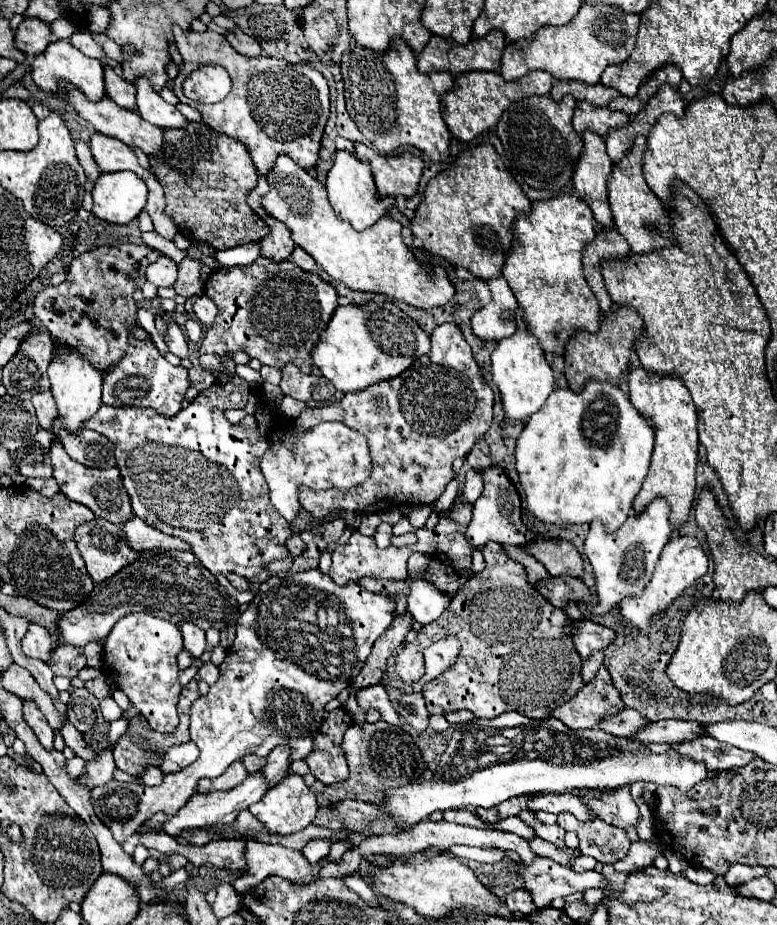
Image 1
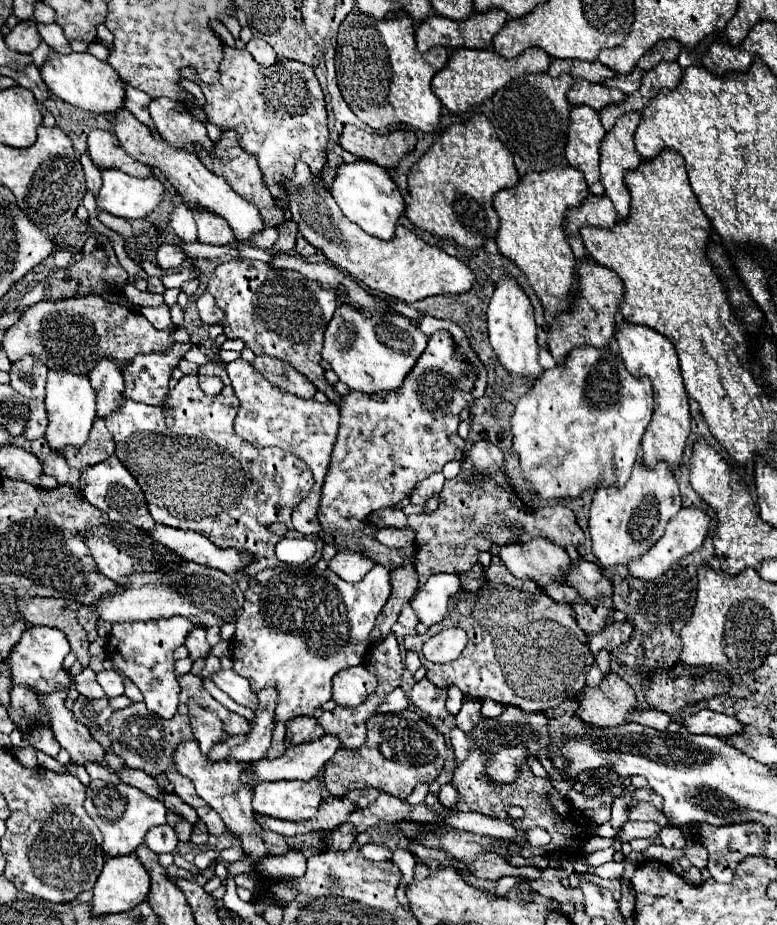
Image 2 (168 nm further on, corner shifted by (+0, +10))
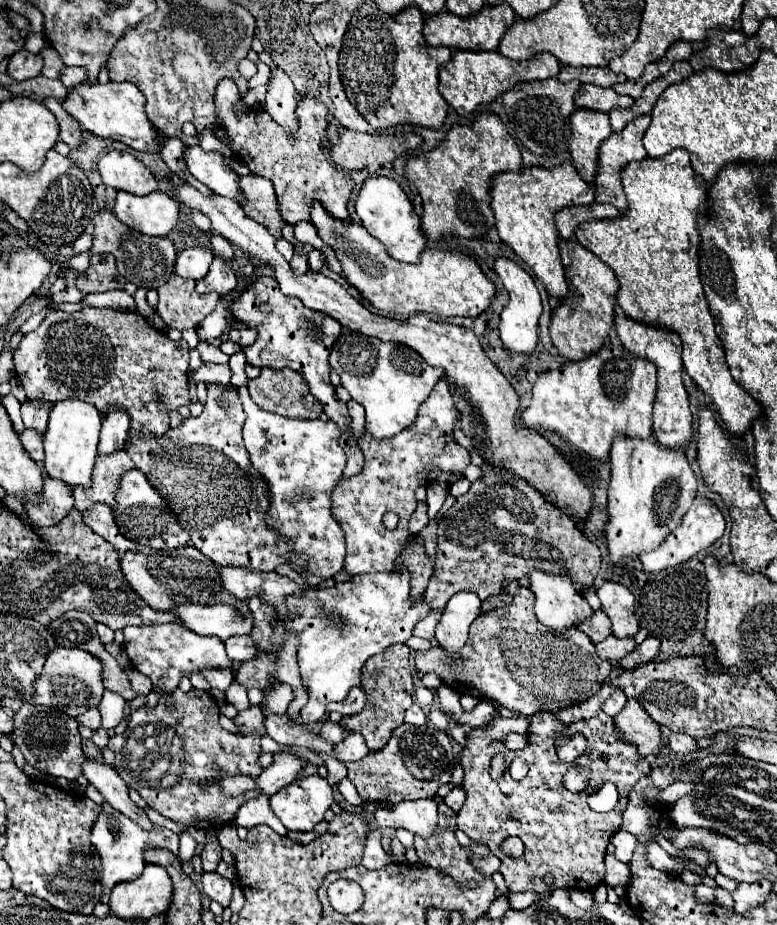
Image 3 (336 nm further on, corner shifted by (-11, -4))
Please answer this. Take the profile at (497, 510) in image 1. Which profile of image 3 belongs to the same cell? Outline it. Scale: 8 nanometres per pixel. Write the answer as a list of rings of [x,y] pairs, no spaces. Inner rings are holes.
[[[541,570],[529,574],[531,592],[535,594],[537,620],[553,630],[577,628],[579,622],[591,618],[593,610],[581,598],[567,576],[549,576]]]

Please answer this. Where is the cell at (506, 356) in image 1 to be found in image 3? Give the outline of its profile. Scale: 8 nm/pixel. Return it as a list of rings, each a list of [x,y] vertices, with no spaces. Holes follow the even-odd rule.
[[[497,256],[495,258],[495,272],[497,276],[503,280],[505,288],[509,290],[509,304],[503,308],[501,312],[501,324],[499,324],[499,332],[501,332],[501,340],[505,344],[507,350],[511,352],[523,352],[523,354],[531,354],[537,348],[537,322],[541,316],[541,298],[539,298],[539,290],[533,282],[533,278],[513,260],[505,258],[505,256]]]

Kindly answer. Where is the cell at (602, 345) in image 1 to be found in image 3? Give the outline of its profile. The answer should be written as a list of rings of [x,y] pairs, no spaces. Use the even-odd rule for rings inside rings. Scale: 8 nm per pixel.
[[[559,238],[559,252],[569,278],[569,294],[559,302],[557,310],[553,312],[549,334],[565,360],[583,360],[589,354],[595,354],[609,336],[607,330],[613,326],[615,294],[619,282],[613,270],[605,266],[599,258],[595,258],[595,254],[585,250],[579,242]]]

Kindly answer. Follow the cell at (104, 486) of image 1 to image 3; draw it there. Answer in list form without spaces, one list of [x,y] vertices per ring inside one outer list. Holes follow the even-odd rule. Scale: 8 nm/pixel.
[[[131,470],[123,474],[119,492],[117,492],[117,508],[115,508],[115,522],[119,526],[119,532],[127,540],[135,540],[141,546],[151,546],[157,550],[175,550],[189,544],[189,534],[179,526],[175,514],[171,514],[167,502],[155,492],[155,488],[149,484],[147,476],[143,476],[139,470]]]

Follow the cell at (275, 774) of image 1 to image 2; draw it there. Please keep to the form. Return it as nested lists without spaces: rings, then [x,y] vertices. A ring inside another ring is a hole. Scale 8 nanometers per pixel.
[[[300,716],[300,718],[294,718],[286,724],[286,738],[290,740],[290,746],[308,744],[312,740],[318,740],[320,736],[324,736],[324,730],[316,722],[316,718]]]

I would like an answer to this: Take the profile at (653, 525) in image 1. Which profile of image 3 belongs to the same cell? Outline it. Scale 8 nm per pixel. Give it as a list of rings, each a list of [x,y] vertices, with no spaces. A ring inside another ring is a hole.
[[[655,436],[641,438],[615,438],[611,446],[611,484],[609,484],[609,522],[607,522],[607,544],[613,562],[623,556],[639,556],[647,550],[657,548],[667,534],[681,522],[697,496],[697,478],[687,462],[685,452],[661,448]]]

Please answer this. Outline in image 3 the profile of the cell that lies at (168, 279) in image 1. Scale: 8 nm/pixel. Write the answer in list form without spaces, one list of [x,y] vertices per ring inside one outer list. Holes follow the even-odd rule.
[[[185,248],[177,256],[175,274],[191,280],[199,280],[207,274],[209,266],[213,262],[213,252],[209,248]]]

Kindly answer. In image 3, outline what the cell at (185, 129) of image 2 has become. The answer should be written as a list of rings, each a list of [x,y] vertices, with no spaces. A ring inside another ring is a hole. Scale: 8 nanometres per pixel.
[[[191,146],[185,148],[185,162],[189,172],[215,194],[243,204],[239,176],[231,168],[231,158],[225,158],[221,152],[205,152],[201,146]]]

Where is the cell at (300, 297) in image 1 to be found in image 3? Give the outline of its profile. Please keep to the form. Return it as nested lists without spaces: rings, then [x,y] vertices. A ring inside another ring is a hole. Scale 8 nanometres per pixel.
[[[259,276],[233,304],[231,304],[231,314],[237,320],[247,322],[249,328],[257,328],[257,340],[243,348],[247,362],[253,366],[269,366],[269,368],[291,368],[295,372],[299,372],[309,388],[311,394],[321,402],[325,414],[329,416],[329,420],[333,420],[339,430],[341,430],[341,438],[339,438],[339,446],[343,448],[345,456],[347,456],[347,466],[345,466],[345,476],[355,476],[361,472],[363,468],[363,454],[361,448],[357,446],[357,440],[351,434],[351,418],[347,414],[347,406],[335,400],[333,394],[333,384],[329,382],[329,352],[333,342],[337,340],[337,336],[341,334],[341,326],[339,322],[335,322],[333,318],[329,318],[327,314],[319,314],[315,310],[307,310],[303,306],[303,302],[299,302],[299,298],[291,298],[291,296],[283,296],[275,278],[273,276]]]

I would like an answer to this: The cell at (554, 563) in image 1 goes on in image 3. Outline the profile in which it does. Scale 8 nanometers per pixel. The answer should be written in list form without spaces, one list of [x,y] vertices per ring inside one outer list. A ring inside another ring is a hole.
[[[605,582],[599,590],[597,596],[603,604],[605,614],[613,622],[613,636],[615,638],[627,638],[635,636],[639,630],[639,620],[635,616],[635,598],[633,594],[615,582]]]

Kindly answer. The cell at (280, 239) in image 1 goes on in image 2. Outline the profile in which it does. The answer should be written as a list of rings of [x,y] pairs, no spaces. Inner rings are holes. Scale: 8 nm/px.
[[[286,220],[284,224],[278,226],[278,240],[272,246],[272,252],[290,252],[296,244],[296,234],[298,234],[298,226],[292,220]]]

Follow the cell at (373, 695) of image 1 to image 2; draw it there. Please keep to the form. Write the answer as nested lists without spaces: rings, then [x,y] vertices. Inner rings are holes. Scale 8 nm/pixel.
[[[364,666],[344,668],[332,680],[332,698],[340,706],[358,706],[376,690],[376,676]]]

